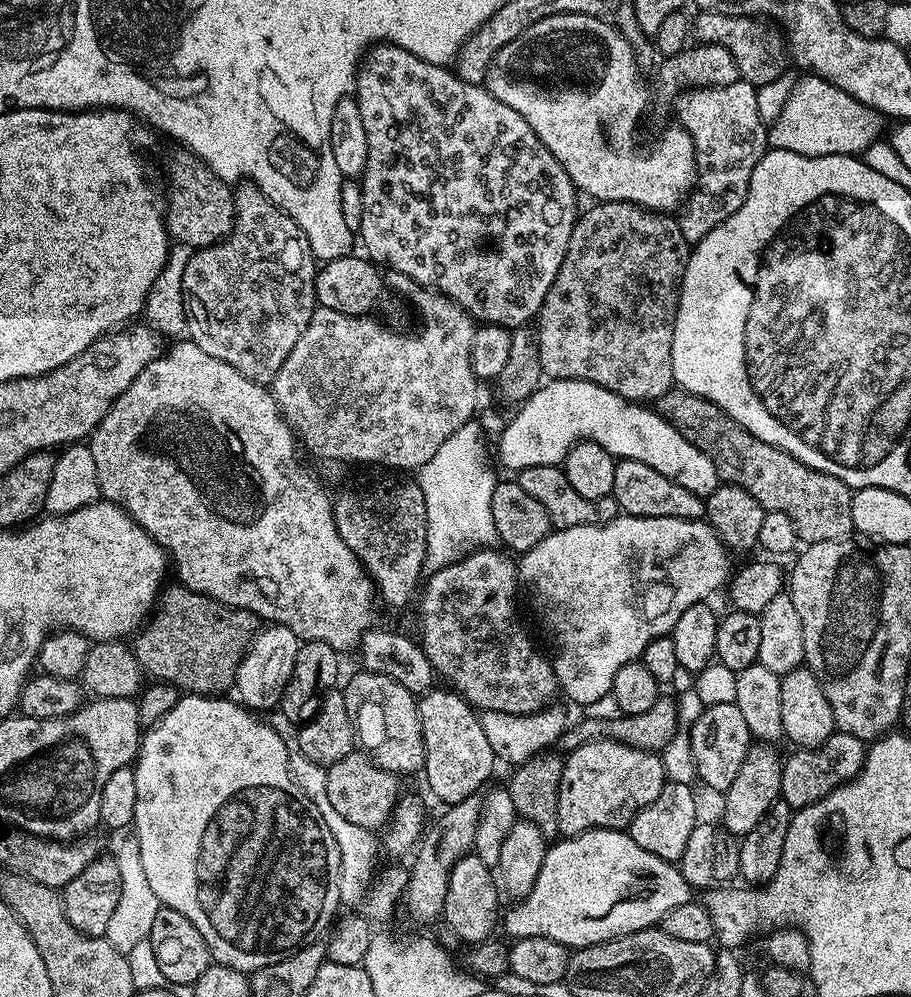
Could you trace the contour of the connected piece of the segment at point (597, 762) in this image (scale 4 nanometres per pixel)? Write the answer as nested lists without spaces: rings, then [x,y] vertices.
[[[591,740],[567,753],[558,790],[558,826],[565,837],[592,828],[627,829],[638,810],[650,806],[666,783],[664,764],[654,752],[638,750],[617,740]]]

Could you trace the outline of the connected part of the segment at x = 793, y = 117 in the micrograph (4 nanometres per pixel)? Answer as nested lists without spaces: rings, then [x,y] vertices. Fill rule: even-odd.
[[[804,74],[797,79],[778,118],[770,124],[768,142],[772,148],[790,150],[803,156],[860,156],[879,141],[876,139],[880,136],[880,123],[882,123],[881,117],[875,110],[867,108],[850,94],[838,90],[838,86],[826,82],[820,76]]]

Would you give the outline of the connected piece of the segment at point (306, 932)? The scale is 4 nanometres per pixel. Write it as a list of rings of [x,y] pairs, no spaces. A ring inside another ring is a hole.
[[[181,695],[180,700],[174,706],[174,710],[170,710],[170,714],[163,716],[157,724],[151,725],[151,727],[143,733],[140,742],[140,751],[134,761],[136,777],[138,778],[138,806],[134,806],[134,835],[141,846],[142,865],[146,872],[147,881],[150,882],[150,887],[156,893],[161,905],[166,908],[178,910],[178,914],[186,914],[186,918],[190,918],[190,922],[194,922],[198,934],[202,934],[202,938],[208,947],[208,952],[215,963],[225,964],[227,968],[233,968],[239,972],[251,974],[257,972],[262,966],[270,966],[274,962],[282,962],[286,957],[293,956],[294,953],[299,952],[304,945],[313,944],[314,941],[321,939],[321,937],[333,927],[334,921],[337,919],[336,911],[341,911],[342,908],[340,902],[340,871],[342,870],[342,858],[338,850],[338,842],[334,842],[334,834],[330,834],[330,826],[326,826],[322,814],[318,814],[318,806],[314,806],[314,802],[310,802],[310,798],[306,798],[303,790],[296,785],[296,779],[292,777],[292,768],[288,764],[288,751],[282,742],[282,738],[278,738],[278,734],[269,726],[267,719],[260,717],[259,720],[259,718],[256,717],[259,715],[257,715],[255,711],[245,708],[243,704],[237,702],[235,699],[232,699],[233,701],[224,699],[228,698],[225,698],[223,695]]]

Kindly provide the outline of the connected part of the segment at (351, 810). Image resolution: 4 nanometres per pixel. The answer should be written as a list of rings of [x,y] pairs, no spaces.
[[[360,750],[346,754],[346,758],[338,758],[338,762],[327,765],[327,770],[326,794],[346,822],[373,830],[383,829],[387,825],[402,795],[400,784],[396,781],[399,780],[397,773],[376,767],[372,757]]]

